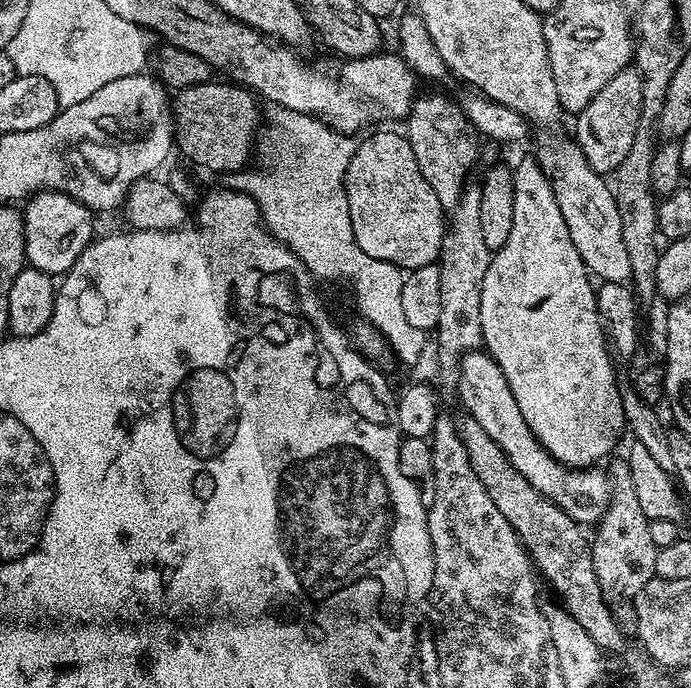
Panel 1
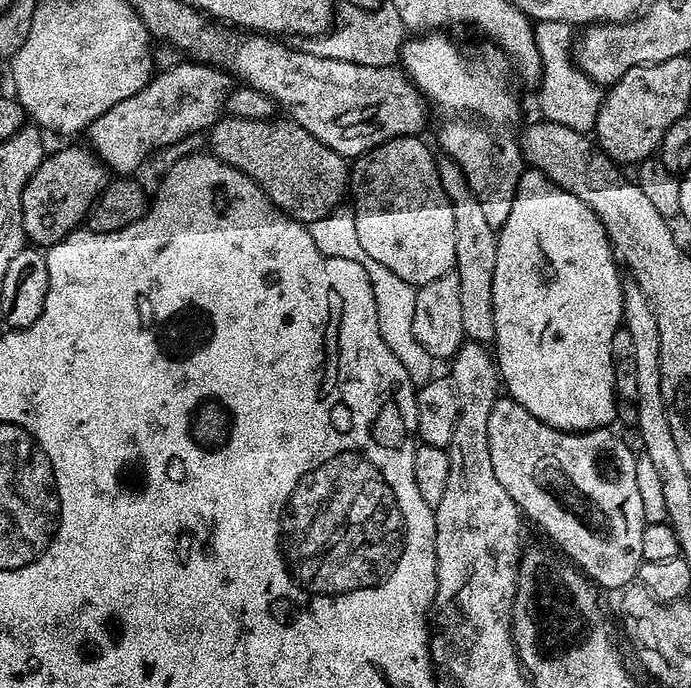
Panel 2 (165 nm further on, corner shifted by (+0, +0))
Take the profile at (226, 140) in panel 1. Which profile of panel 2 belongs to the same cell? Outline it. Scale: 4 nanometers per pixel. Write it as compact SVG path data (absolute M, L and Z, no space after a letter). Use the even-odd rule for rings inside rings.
M225 115L210 129L211 155L242 170L293 220L310 226L337 211L350 192L350 164L330 146L318 142L314 134L287 118L251 120Z

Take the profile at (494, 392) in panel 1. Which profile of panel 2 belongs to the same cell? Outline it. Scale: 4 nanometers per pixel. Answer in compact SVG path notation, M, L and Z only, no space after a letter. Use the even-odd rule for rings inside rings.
M497 398L494 402L490 410L488 437L494 478L498 478L502 490L510 494L521 513L527 519L529 516L576 568L601 589L623 590L637 579L644 560L642 530L646 521L638 491L638 456L628 449L622 437L615 436L608 428L595 428L592 432L563 432L534 418L530 410L511 398Z

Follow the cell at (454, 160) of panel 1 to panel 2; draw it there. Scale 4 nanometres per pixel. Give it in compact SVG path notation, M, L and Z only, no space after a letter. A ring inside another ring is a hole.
M451 158L439 161L442 190L446 190L446 198L450 198L450 206L454 206L454 254L458 274L458 286L462 305L462 326L465 337L469 341L491 345L496 338L494 330L494 261L498 258L496 245L497 229L486 222L482 206L478 198L470 190L460 165Z

